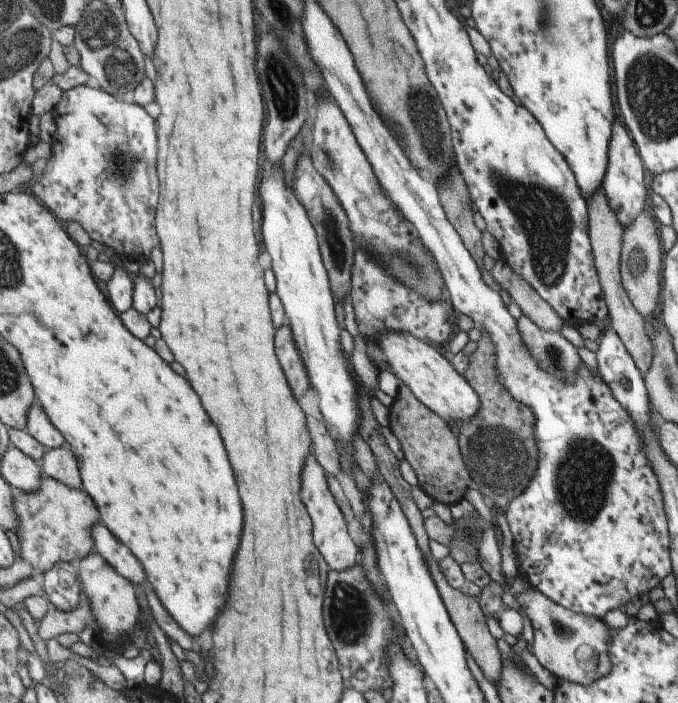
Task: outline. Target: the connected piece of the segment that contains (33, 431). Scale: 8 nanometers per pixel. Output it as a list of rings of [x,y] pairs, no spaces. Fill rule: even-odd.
[[[35,404],[27,410],[27,422],[24,431],[39,444],[42,444],[45,449],[59,448],[65,445],[64,438],[49,422],[43,409],[35,406]]]

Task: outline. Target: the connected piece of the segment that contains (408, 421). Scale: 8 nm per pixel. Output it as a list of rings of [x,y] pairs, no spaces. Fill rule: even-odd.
[[[401,384],[389,410],[389,430],[400,440],[403,459],[413,469],[418,486],[435,502],[450,506],[459,502],[467,488],[473,487],[469,472],[461,458],[457,438],[437,414],[425,408],[413,393]]]

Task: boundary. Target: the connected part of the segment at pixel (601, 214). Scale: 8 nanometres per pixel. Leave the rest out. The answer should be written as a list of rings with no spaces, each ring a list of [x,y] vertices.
[[[603,186],[589,198],[585,200],[588,220],[588,235],[590,247],[594,258],[594,267],[598,276],[598,281],[603,294],[604,302],[608,312],[610,327],[621,340],[621,344],[633,359],[633,364],[641,374],[649,370],[652,359],[652,346],[643,331],[643,316],[635,310],[620,280],[619,261],[621,248],[621,224],[617,222],[613,210],[607,206],[607,198],[603,194]]]

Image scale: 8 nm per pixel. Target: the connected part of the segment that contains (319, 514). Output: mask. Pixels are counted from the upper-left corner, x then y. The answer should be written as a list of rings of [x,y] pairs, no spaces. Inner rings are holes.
[[[309,454],[309,458],[305,460],[305,470],[301,474],[301,502],[305,504],[305,510],[307,510],[311,524],[313,524],[313,544],[319,550],[319,554],[323,556],[325,564],[329,566],[329,569],[349,570],[351,566],[357,564],[357,547],[349,536],[339,506],[327,488],[325,475],[323,468],[317,464],[317,460]]]

